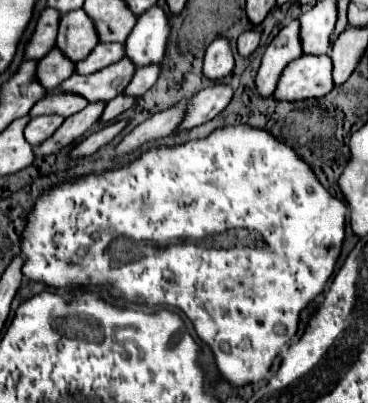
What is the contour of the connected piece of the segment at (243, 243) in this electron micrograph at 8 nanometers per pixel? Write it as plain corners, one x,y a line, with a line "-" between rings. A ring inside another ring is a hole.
232,125
232,127
218,129
200,141
190,141
190,143
182,143
176,147
148,149
138,159
134,159
126,165
118,165
112,171
92,173
92,175
76,179
72,183
62,183
62,185
50,189
48,193
44,193
36,201
34,211
28,215
28,225
22,233
22,257
24,257
22,273
32,281
40,281
40,283
60,289
60,291
72,289
72,287
76,289
76,287
108,283
112,287
114,297
182,309
192,319
198,337
202,337
202,341
206,345
210,345
210,349
214,351
220,375
226,381
230,381
232,385
240,387
244,383
264,379
274,357
296,335
300,311
318,293
322,293
328,277
334,271
334,265
336,265
336,259
340,255
342,241
344,241
344,229
346,229
346,203
332,197
318,183
310,165
306,165
302,159
298,159
298,155
294,153
292,147
280,143
264,129
256,129
250,125

